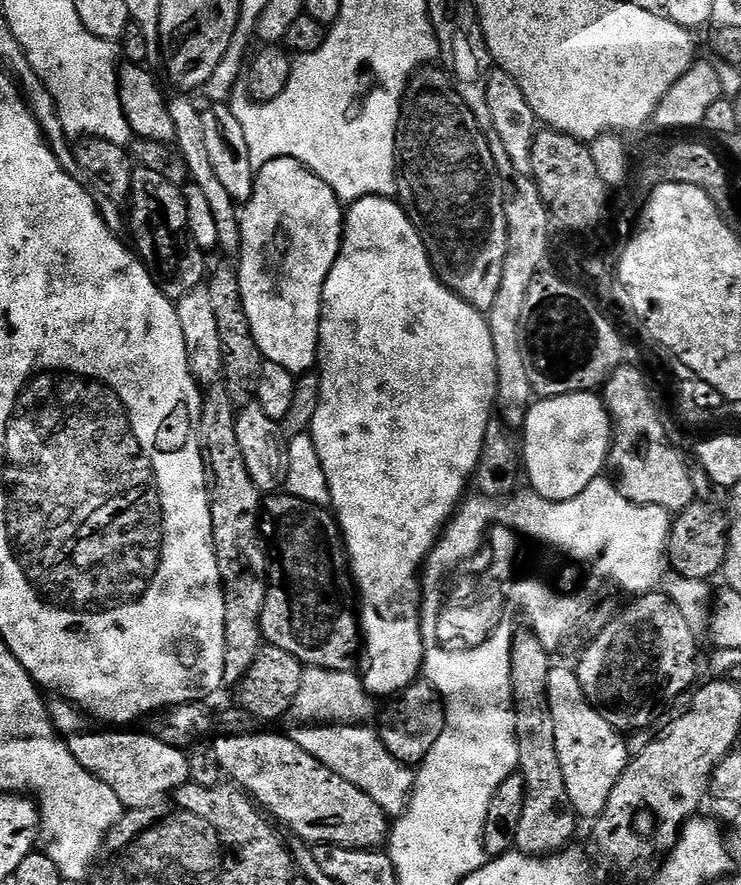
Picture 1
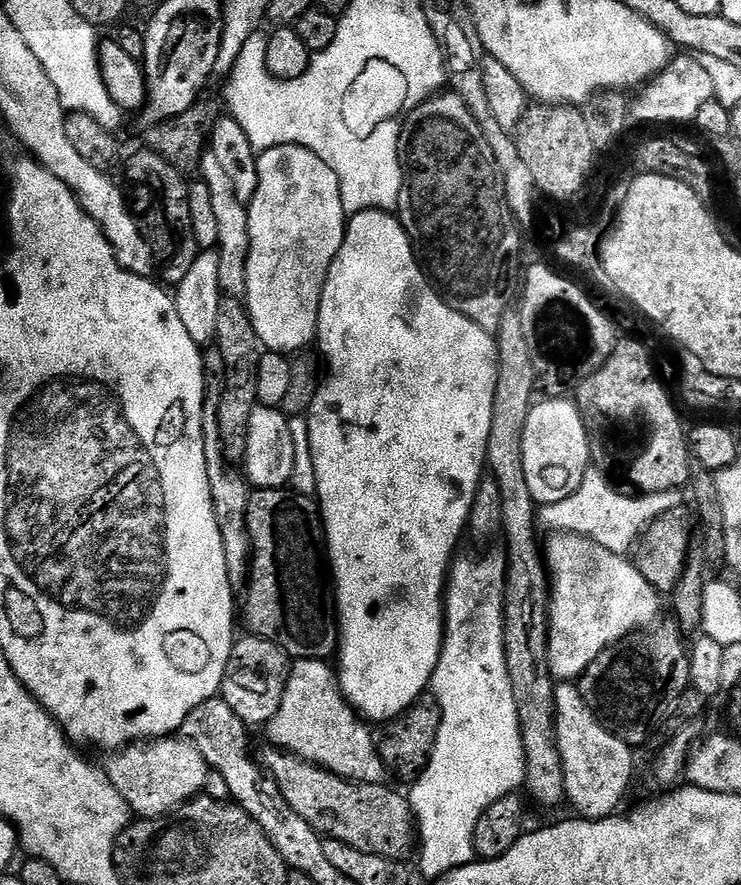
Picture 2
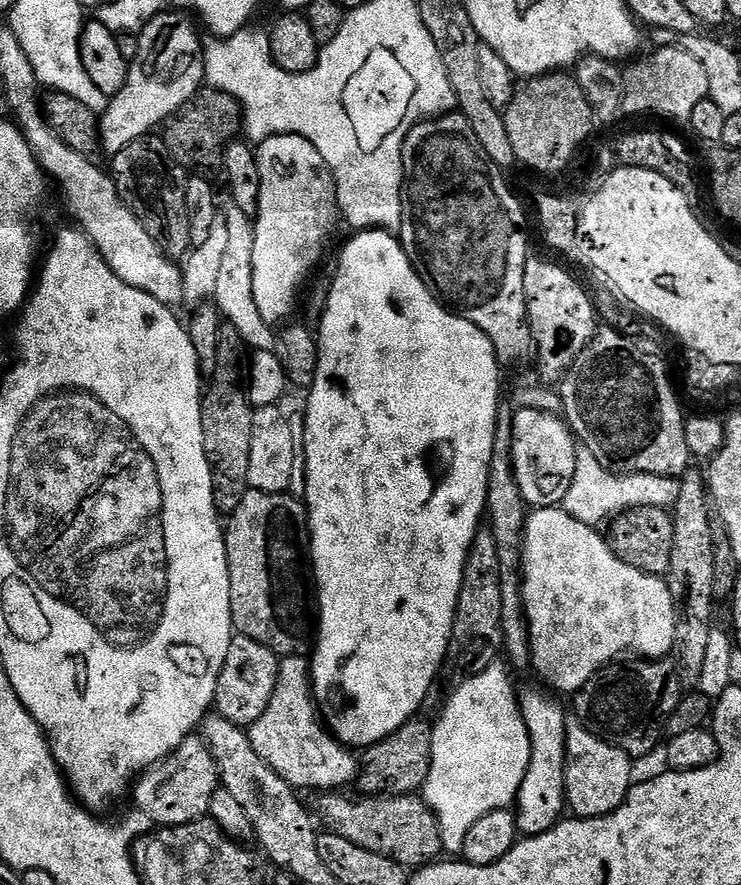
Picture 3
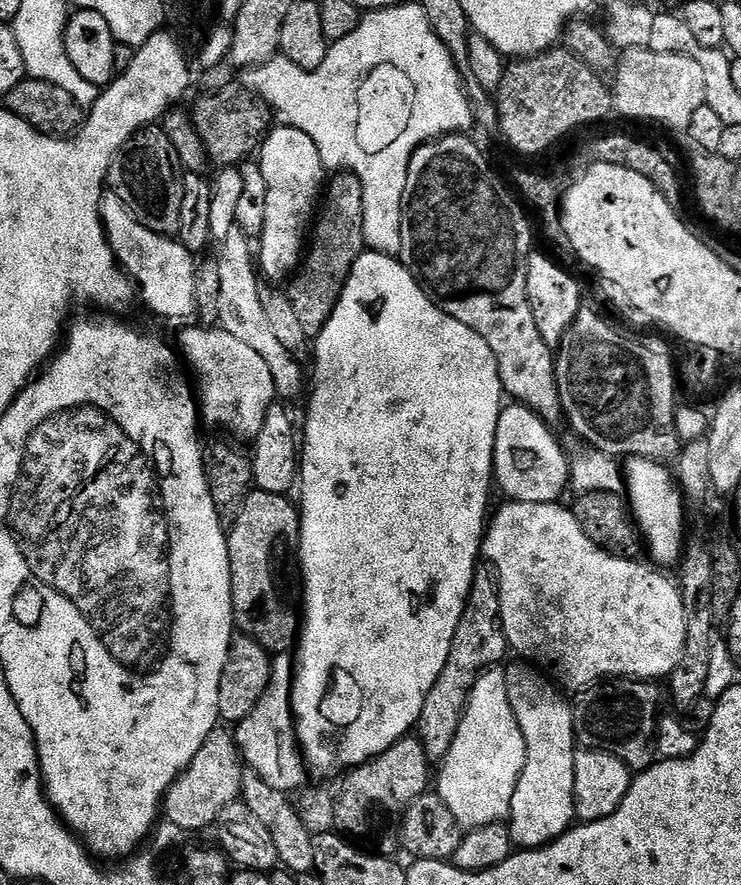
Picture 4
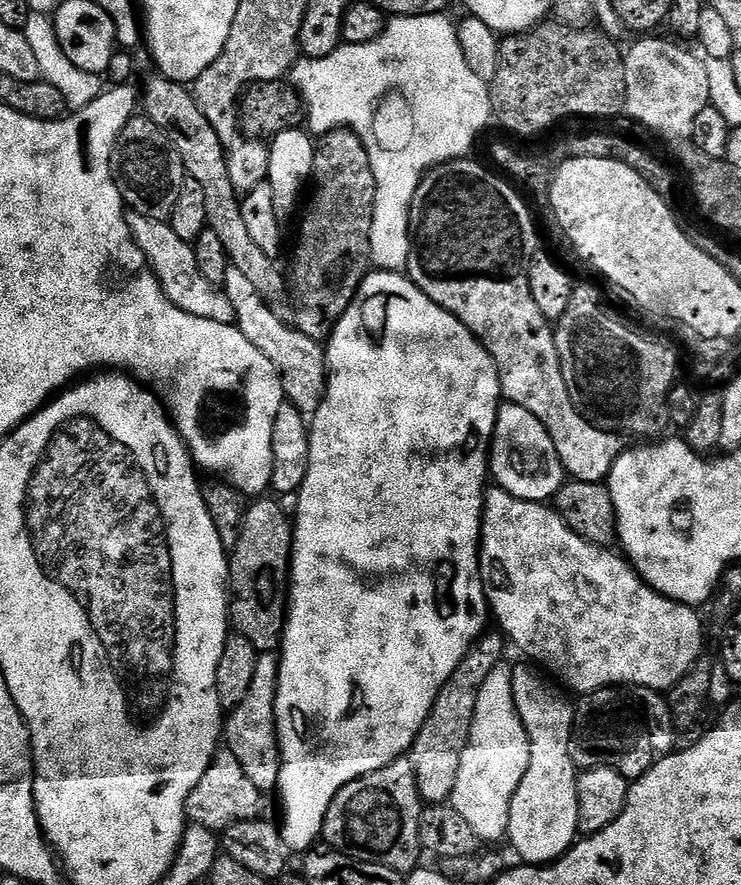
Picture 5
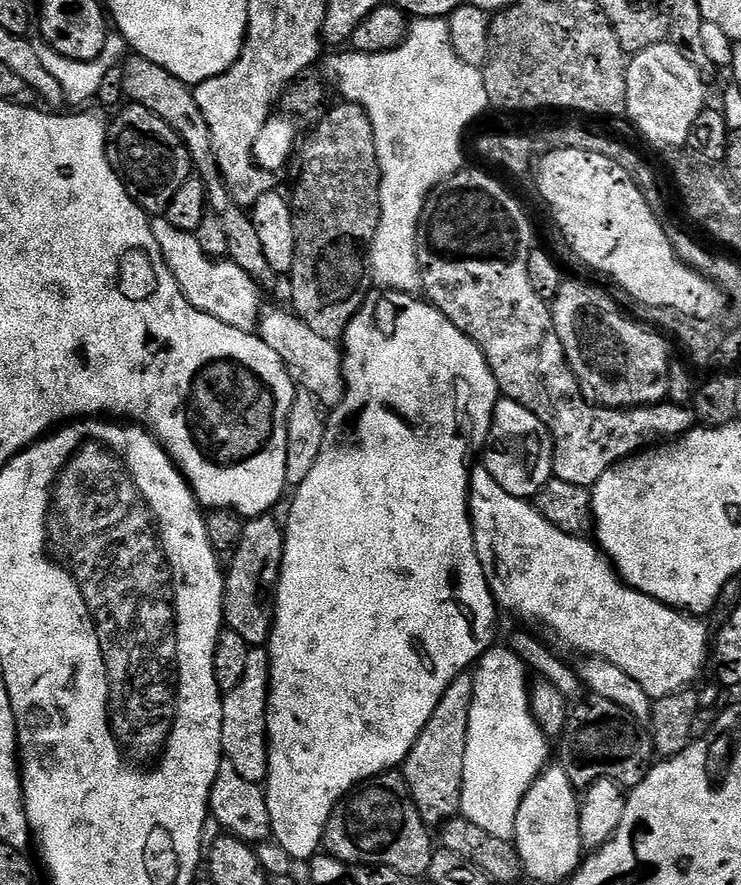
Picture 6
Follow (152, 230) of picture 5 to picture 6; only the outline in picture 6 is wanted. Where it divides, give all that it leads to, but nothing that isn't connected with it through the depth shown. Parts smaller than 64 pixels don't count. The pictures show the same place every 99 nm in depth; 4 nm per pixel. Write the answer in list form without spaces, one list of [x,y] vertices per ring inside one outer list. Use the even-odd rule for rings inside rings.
[[[166,218],[153,219],[151,225],[154,230],[154,238],[158,238],[158,250],[162,250],[162,258],[166,258],[166,266],[170,266],[170,270],[174,274],[182,294],[190,302],[190,306],[194,306],[199,312],[205,312],[218,318],[218,322],[226,322],[226,326],[234,326],[243,332],[255,333],[262,315],[262,307],[260,308],[261,285],[253,280],[250,274],[246,274],[246,270],[242,270],[242,266],[232,263],[231,260],[205,256],[202,246],[198,246],[193,233],[183,232],[170,226],[170,222]]]

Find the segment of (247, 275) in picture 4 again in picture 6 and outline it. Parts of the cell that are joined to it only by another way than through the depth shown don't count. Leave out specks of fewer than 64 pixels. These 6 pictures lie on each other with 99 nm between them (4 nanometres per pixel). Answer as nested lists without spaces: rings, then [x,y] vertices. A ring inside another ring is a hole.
[[[272,308],[263,313],[258,321],[258,335],[261,340],[282,358],[289,374],[303,391],[316,399],[317,404],[331,410],[342,402],[346,381],[344,379],[344,358],[337,341],[327,340],[310,330],[306,322],[302,322],[291,311],[283,312],[280,308]]]

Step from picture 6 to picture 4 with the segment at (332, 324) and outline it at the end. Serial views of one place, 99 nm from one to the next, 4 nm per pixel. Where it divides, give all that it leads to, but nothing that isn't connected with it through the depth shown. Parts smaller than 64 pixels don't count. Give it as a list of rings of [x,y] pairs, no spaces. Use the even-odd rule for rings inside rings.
[[[351,174],[333,175],[322,196],[322,211],[315,221],[310,247],[298,271],[291,277],[292,285],[286,288],[296,317],[300,319],[308,337],[319,336],[326,322],[330,322],[330,314],[334,314],[334,306],[338,306],[338,298],[342,298],[342,290],[352,273],[352,267],[364,251],[362,182]]]

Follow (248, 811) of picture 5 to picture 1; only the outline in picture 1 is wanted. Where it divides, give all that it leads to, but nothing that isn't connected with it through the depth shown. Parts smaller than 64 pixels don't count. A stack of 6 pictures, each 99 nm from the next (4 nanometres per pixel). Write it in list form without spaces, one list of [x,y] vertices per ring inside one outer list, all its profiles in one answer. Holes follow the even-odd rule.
[[[52,698],[47,701],[48,717],[56,731],[68,742],[68,749],[86,770],[98,777],[114,794],[118,794],[121,805],[125,809],[144,808],[147,804],[154,804],[163,800],[169,792],[175,788],[181,788],[183,784],[189,783],[190,766],[188,765],[189,753],[184,748],[175,748],[158,738],[148,735],[147,731],[132,732],[136,730],[121,730],[116,726],[97,726],[85,713],[81,712],[76,705],[63,698]]]

